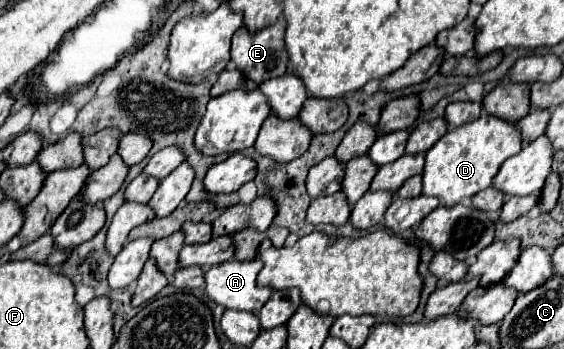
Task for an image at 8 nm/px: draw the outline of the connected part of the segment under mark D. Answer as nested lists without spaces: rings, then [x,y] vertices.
[[[482,113],[476,121],[450,129],[440,141],[426,151],[426,165],[422,173],[422,193],[438,197],[442,205],[452,207],[456,203],[470,201],[478,191],[492,185],[500,165],[522,149],[522,137],[518,123],[498,119],[494,115]]]

